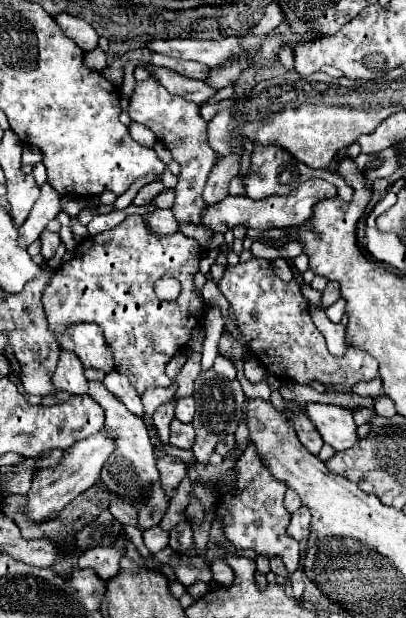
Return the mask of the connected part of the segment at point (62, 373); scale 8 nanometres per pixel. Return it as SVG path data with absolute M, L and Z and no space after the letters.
M61 351L59 363L53 375L53 385L57 389L65 389L71 395L85 395L87 393L87 377L83 375L83 365L75 353Z

